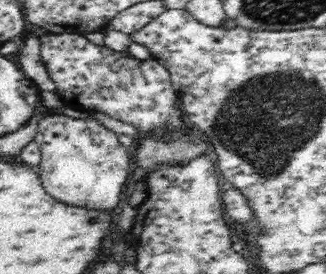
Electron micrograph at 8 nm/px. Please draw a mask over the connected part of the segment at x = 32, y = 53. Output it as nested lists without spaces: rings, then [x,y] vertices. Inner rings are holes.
[[[29,37],[25,39],[19,50],[19,64],[21,64],[21,70],[25,73],[25,76],[31,79],[41,91],[55,91],[57,85],[49,77],[49,73],[47,73],[47,69],[42,62],[39,38]]]

